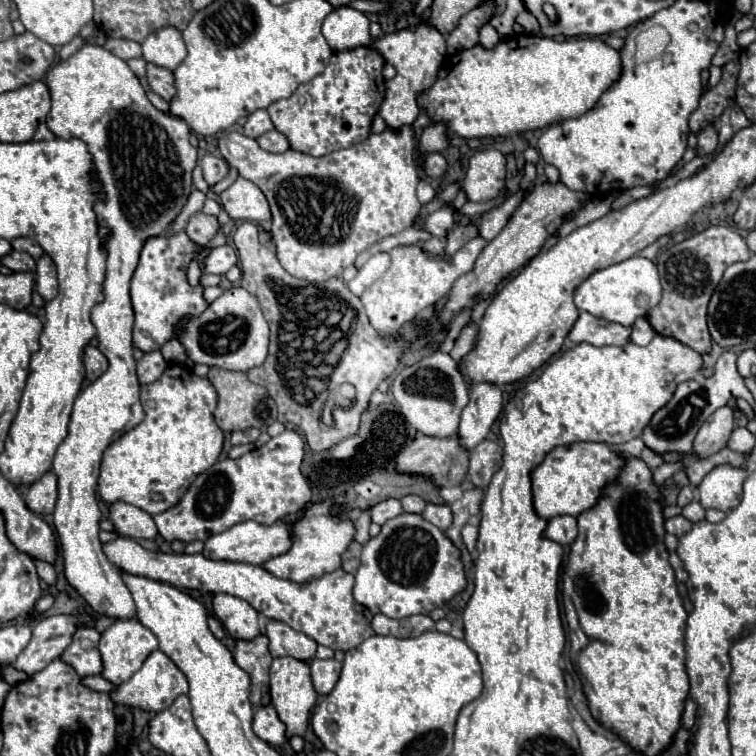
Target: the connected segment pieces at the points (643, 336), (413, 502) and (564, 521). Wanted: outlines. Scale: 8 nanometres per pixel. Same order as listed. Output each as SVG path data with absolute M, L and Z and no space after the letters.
M647 323L647 329L643 329L643 327L633 327L633 341L635 341L637 345L647 345L647 343L653 339L653 335L655 335L655 331L651 329L649 323Z
M415 495L403 497L401 505L403 505L405 513L423 513L423 509L425 509L425 501L421 497L415 497Z
M559 515L547 521L547 527L543 531L543 537L557 541L561 545L571 545L577 537L577 519L569 515Z

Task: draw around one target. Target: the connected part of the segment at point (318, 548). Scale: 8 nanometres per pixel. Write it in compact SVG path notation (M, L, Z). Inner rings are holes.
M333 497L323 503L315 503L307 507L301 521L293 525L293 545L287 553L269 559L263 567L273 573L275 577L289 579L295 583L311 581L315 577L321 577L325 573L331 573L341 567L341 555L347 549L347 545L355 537L355 527L349 519L343 519L343 523L335 523L331 517L331 503L343 503L343 497Z

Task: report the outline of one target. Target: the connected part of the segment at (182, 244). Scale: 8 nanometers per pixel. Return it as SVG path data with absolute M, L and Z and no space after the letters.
M179 233L175 237L151 237L143 251L135 275L131 279L131 303L135 313L133 325L133 347L141 349L143 353L159 349L165 341L173 337L173 329L183 315L201 315L207 309L207 301L203 299L203 287L191 287L187 283L187 265L191 257L199 257L203 263L207 251L199 251L187 233Z

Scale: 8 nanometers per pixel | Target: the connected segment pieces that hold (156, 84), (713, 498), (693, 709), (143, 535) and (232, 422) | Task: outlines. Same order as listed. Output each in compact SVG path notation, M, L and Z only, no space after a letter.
M147 65L147 81L151 89L163 97L165 101L171 101L175 97L175 77L169 69L157 67L157 65Z
M731 465L715 467L697 487L699 503L705 509L731 511L739 505L743 495L743 483L747 479L747 469L737 469Z
M688 697L682 715L682 725L685 729L691 730L695 725L697 709L696 703L690 697Z
M113 503L109 519L115 525L115 531L123 537L131 539L155 539L157 537L157 525L149 513L143 509L129 505L129 503Z
M211 367L207 379L211 381L211 385L215 387L217 397L219 397L219 403L215 409L215 421L217 421L219 429L223 429L227 433L237 431L237 429L247 429L247 427L257 427L257 429L265 431L271 423L277 421L277 407L275 407L275 401L271 399L271 395L267 393L267 389L251 383L245 373L231 373L225 369Z

